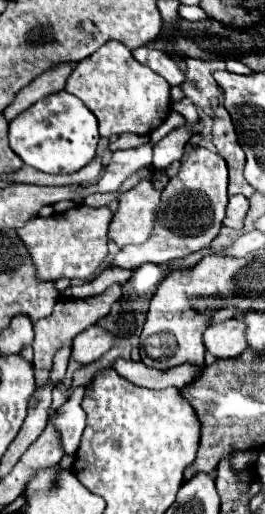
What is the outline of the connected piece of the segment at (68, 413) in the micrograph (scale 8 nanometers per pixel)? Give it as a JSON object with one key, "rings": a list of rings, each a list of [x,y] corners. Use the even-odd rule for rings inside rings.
{"rings":[[[81,386],[73,390],[73,394],[69,396],[69,400],[55,412],[53,422],[57,426],[57,430],[61,432],[61,440],[63,440],[63,448],[65,454],[75,454],[83,428],[85,428],[85,412],[81,408],[81,400],[83,400],[83,390]]]}

